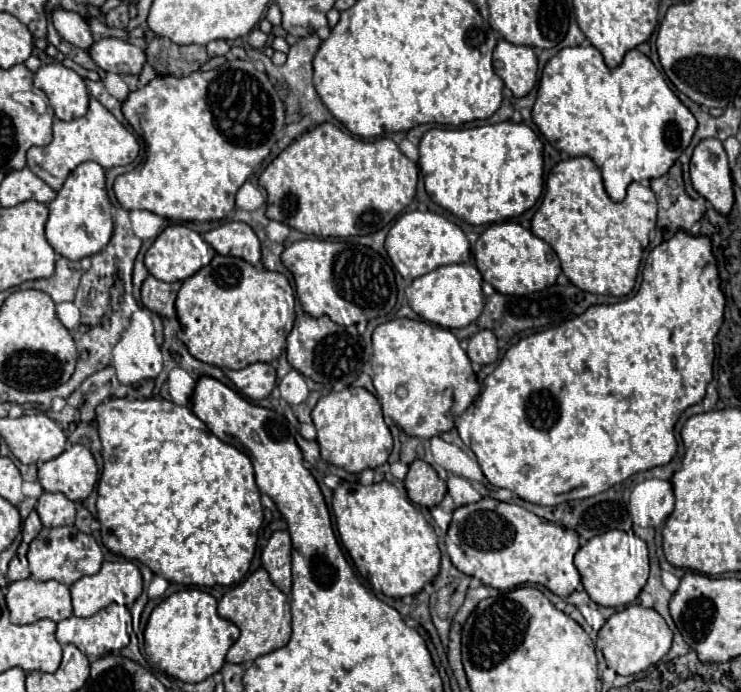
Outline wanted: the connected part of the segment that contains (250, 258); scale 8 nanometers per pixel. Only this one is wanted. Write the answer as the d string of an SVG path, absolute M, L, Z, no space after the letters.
M229 221L223 223L203 235L203 239L219 253L219 255L233 255L245 259L251 265L261 263L261 245L257 235L247 223Z

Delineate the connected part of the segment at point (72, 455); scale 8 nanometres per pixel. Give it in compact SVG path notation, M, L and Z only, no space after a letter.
M71 445L59 457L39 465L39 483L43 491L65 493L71 501L85 501L97 479L97 463L83 445Z

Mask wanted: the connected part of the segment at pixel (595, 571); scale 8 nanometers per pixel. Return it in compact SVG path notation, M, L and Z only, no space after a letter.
M613 529L589 539L575 553L575 567L581 575L581 583L585 591L597 605L619 607L619 605L635 601L643 585L647 583L647 577L649 577L647 545L635 535Z

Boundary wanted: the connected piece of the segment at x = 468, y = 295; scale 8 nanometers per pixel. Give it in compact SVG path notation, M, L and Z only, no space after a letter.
M453 263L437 267L435 271L413 279L405 289L405 297L411 309L425 321L447 329L457 329L457 327L467 327L481 315L485 305L481 285L483 285L481 273L473 263Z

